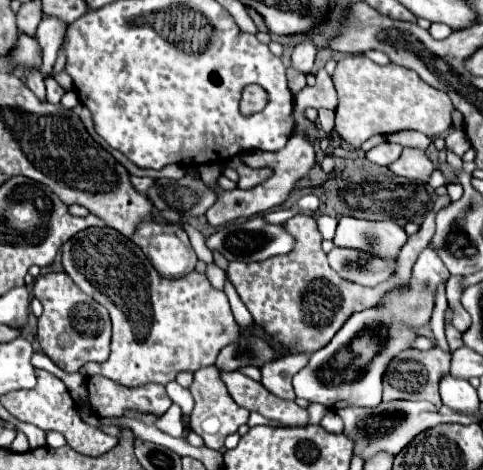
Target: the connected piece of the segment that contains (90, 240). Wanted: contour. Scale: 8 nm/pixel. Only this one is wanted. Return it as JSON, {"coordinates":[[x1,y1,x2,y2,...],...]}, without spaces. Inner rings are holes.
{"coordinates":[[88,227,66,241,62,245,62,265,86,295,108,309,112,319,112,353,104,363,86,363,80,369,84,377,104,375,128,387,150,381,166,385,180,371,196,371,200,367,214,365,218,351,232,343,232,339,240,337,240,327,234,321,228,297,224,291,210,285,206,273,194,269,180,279,166,279,152,267,148,257,132,239,110,227]]}

